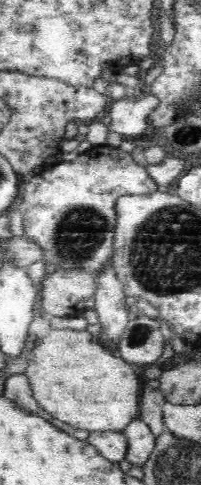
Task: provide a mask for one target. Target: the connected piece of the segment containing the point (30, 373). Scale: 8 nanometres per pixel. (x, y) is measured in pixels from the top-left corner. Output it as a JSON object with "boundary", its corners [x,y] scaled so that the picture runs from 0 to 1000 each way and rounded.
{"boundary":[[[259,674],[149,720],[144,751],[139,757],[119,757],[119,773],[144,781],[179,831],[259,860],[443,891],[468,887],[607,891],[617,878],[692,856],[697,786],[677,775],[682,763],[672,753],[488,709],[483,699],[433,676],[398,682]]]}

